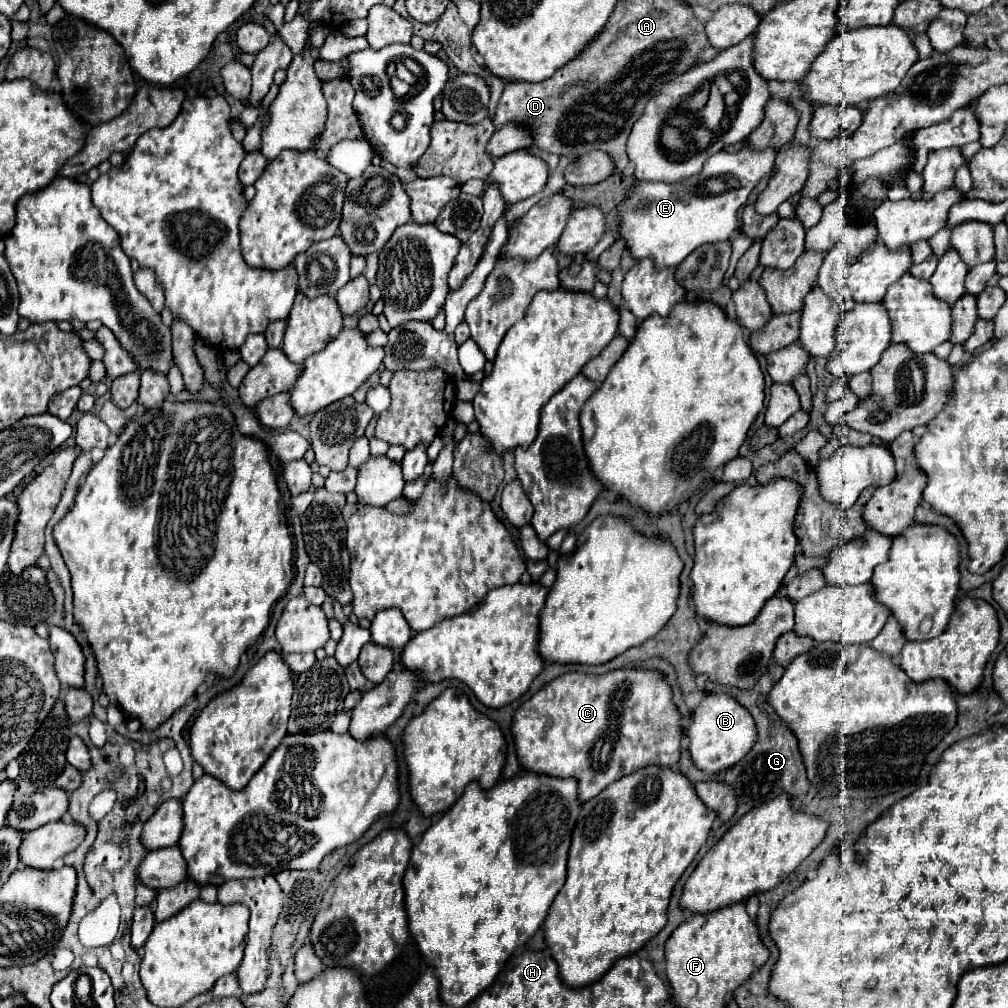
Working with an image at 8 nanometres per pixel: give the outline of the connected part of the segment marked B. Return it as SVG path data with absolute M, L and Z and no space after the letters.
M707 694L693 710L691 724L685 732L689 736L689 756L693 766L707 774L719 774L735 766L755 744L755 722L751 714L727 694Z

